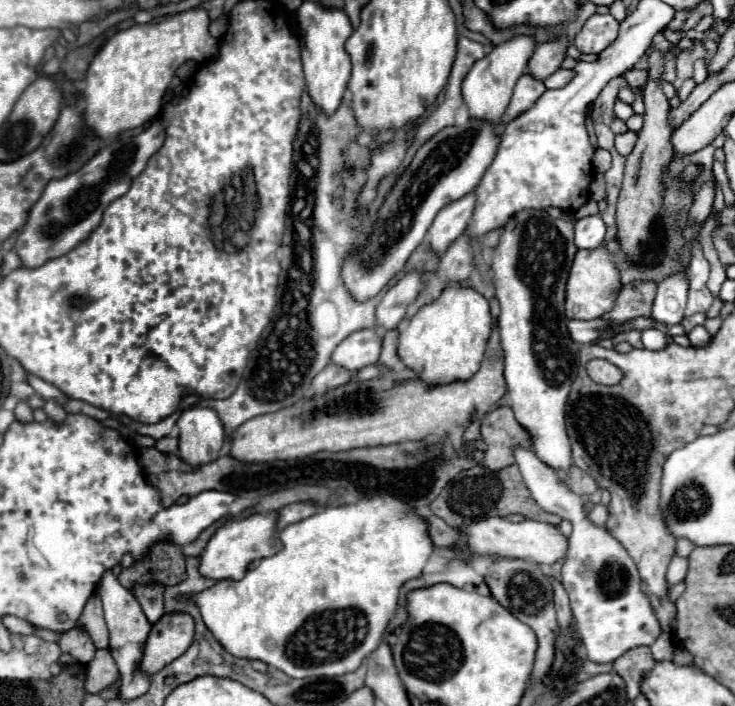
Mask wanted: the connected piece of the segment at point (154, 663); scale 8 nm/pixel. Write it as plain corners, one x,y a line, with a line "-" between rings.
164,613
152,627
144,647
142,671
156,673
180,657
194,639
194,619
188,613

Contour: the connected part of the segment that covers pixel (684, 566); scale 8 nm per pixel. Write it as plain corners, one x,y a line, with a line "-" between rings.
674,555
672,557
672,563
668,567
668,583
674,585
674,583
682,581
686,577
686,571
688,571
688,559

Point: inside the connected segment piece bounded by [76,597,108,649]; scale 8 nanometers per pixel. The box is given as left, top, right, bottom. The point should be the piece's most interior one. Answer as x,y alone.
92,619

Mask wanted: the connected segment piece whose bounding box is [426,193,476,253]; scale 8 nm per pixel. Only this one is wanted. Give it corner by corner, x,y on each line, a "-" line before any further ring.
464,195
462,199
456,199
454,203
448,203
434,219
432,227
426,233
426,243
432,245
436,253
444,253
448,245
462,235
468,221
472,219
476,205
476,195

